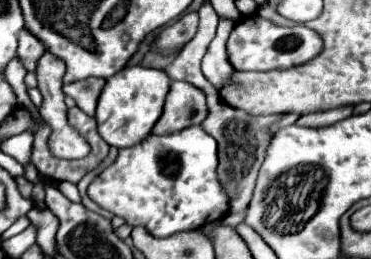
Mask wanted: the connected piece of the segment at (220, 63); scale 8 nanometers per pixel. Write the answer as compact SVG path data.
M221 19L221 21L219 21L217 35L215 35L215 39L211 41L211 45L209 45L209 49L207 49L205 57L203 57L203 63L201 63L205 77L207 77L217 89L221 89L223 83L227 83L229 75L233 75L233 71L235 71L235 69L231 67L231 63L229 63L229 59L227 59L227 51L225 51L225 43L227 43L229 33L231 33L233 27L235 27L233 21L227 21L227 19Z

